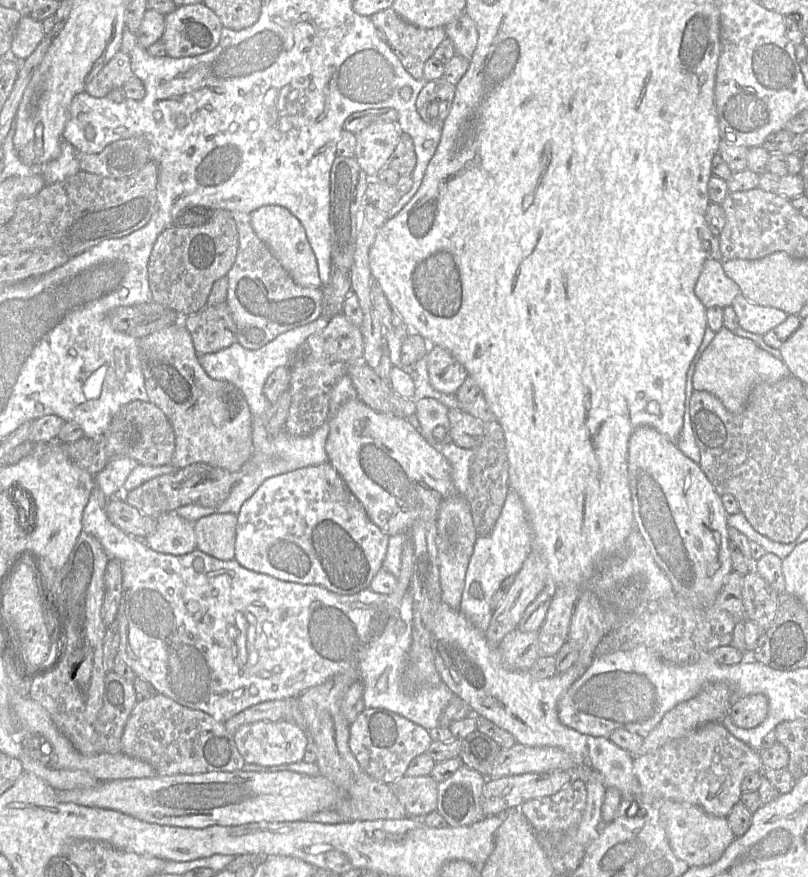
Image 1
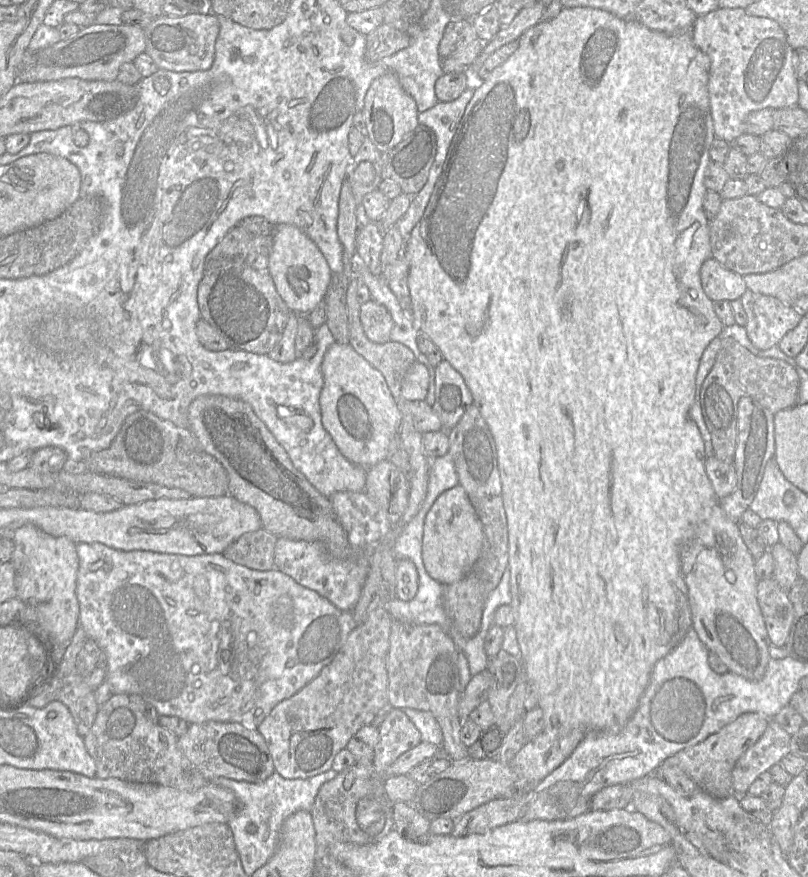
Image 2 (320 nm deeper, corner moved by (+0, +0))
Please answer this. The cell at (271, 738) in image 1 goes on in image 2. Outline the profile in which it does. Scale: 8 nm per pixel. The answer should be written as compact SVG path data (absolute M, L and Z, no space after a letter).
M384 606L374 607L368 614L366 620L356 625L348 636L346 642L335 655L333 660L326 665L321 672L311 682L304 686L296 694L279 702L269 713L269 715L257 727L257 731L264 737L269 752L273 759L275 771L286 779L305 779L332 769L335 756L344 748L346 748L349 740L357 733L357 731L365 725L371 725L389 708L388 703L388 675L386 668L386 659L389 649L389 635L392 625L392 617Z

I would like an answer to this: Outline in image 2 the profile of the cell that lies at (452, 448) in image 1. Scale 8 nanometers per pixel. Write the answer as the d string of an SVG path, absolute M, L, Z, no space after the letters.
M450 452L432 460L426 497L414 519L425 519L438 496L457 484L459 484L458 475Z

